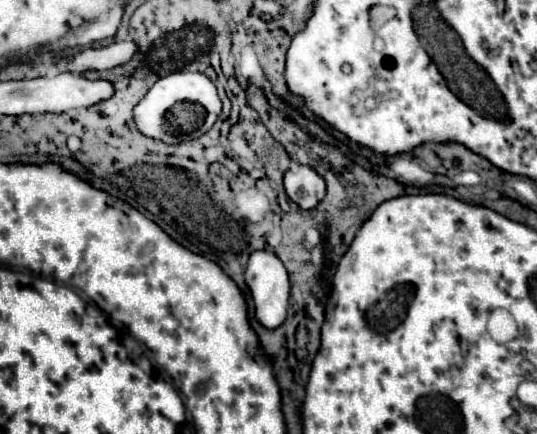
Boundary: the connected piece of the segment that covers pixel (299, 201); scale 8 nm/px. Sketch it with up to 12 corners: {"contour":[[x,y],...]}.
{"contour":[[303,164],[285,174],[287,196],[303,210],[325,196],[323,178]]}

